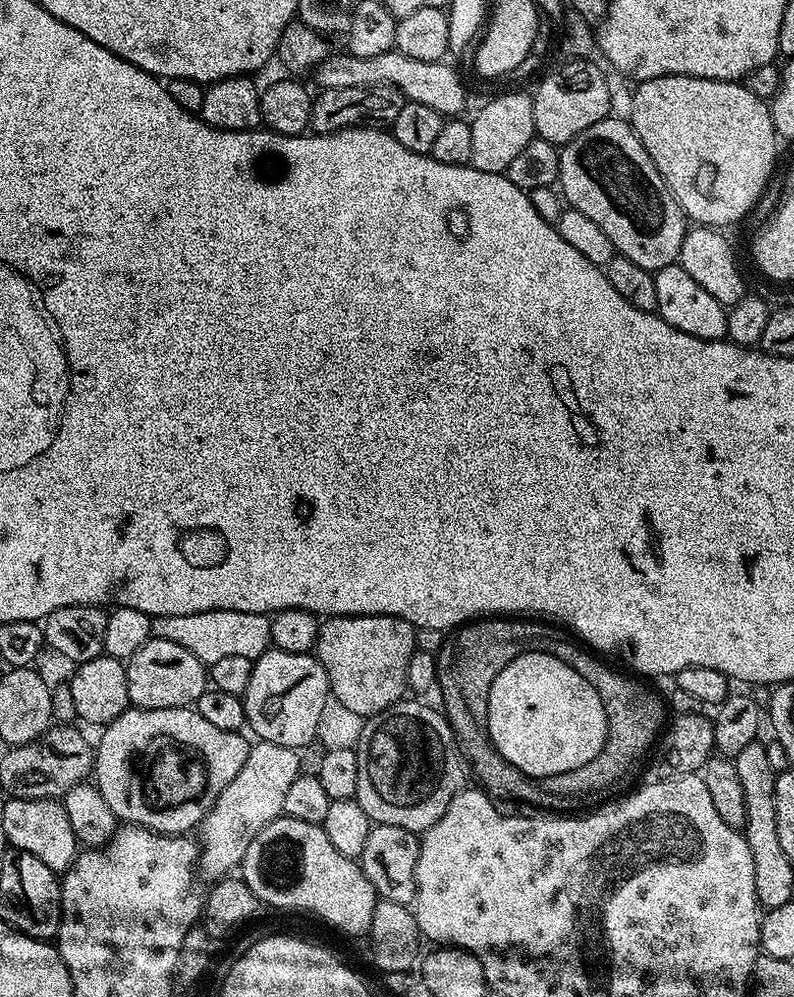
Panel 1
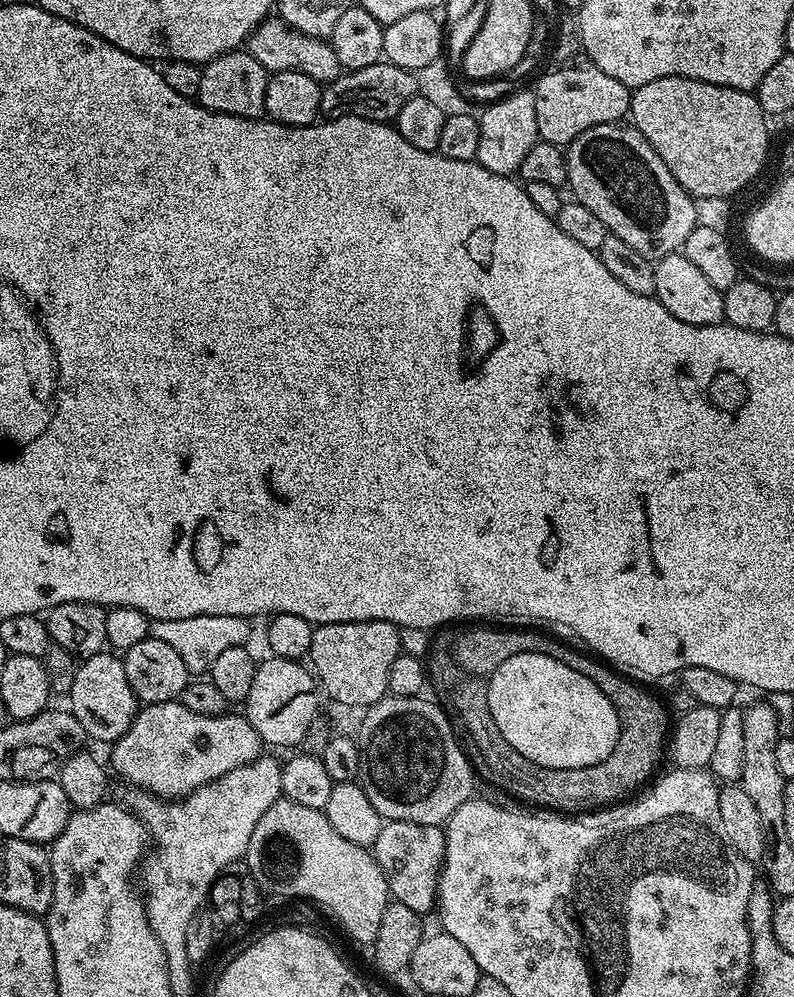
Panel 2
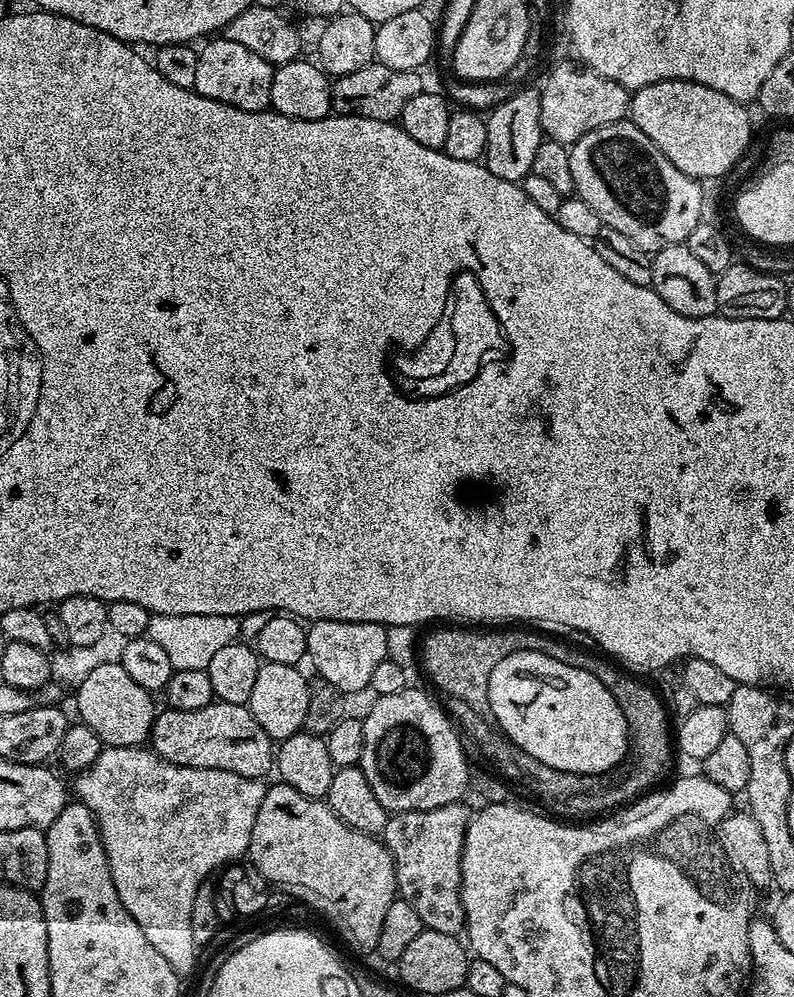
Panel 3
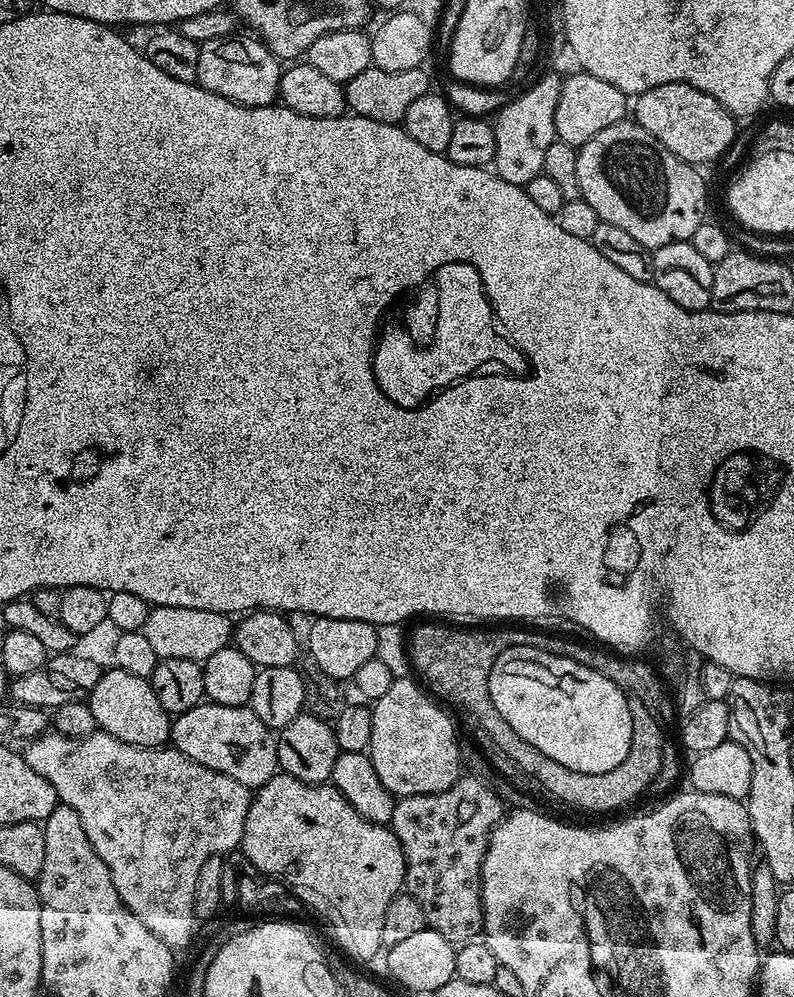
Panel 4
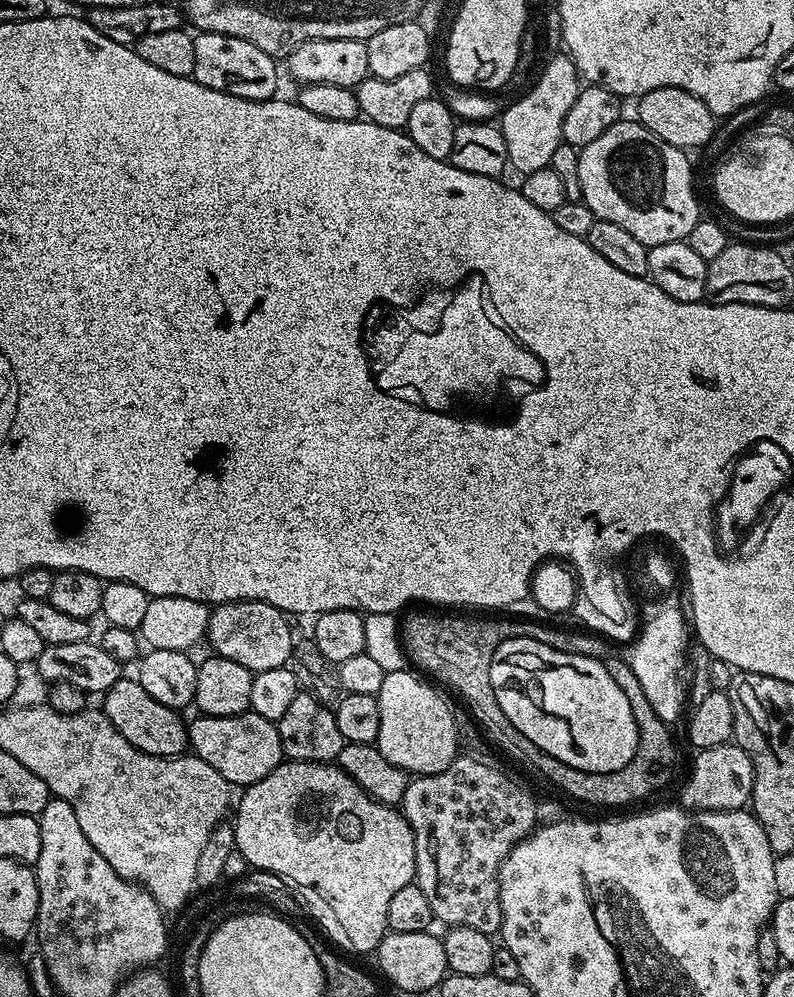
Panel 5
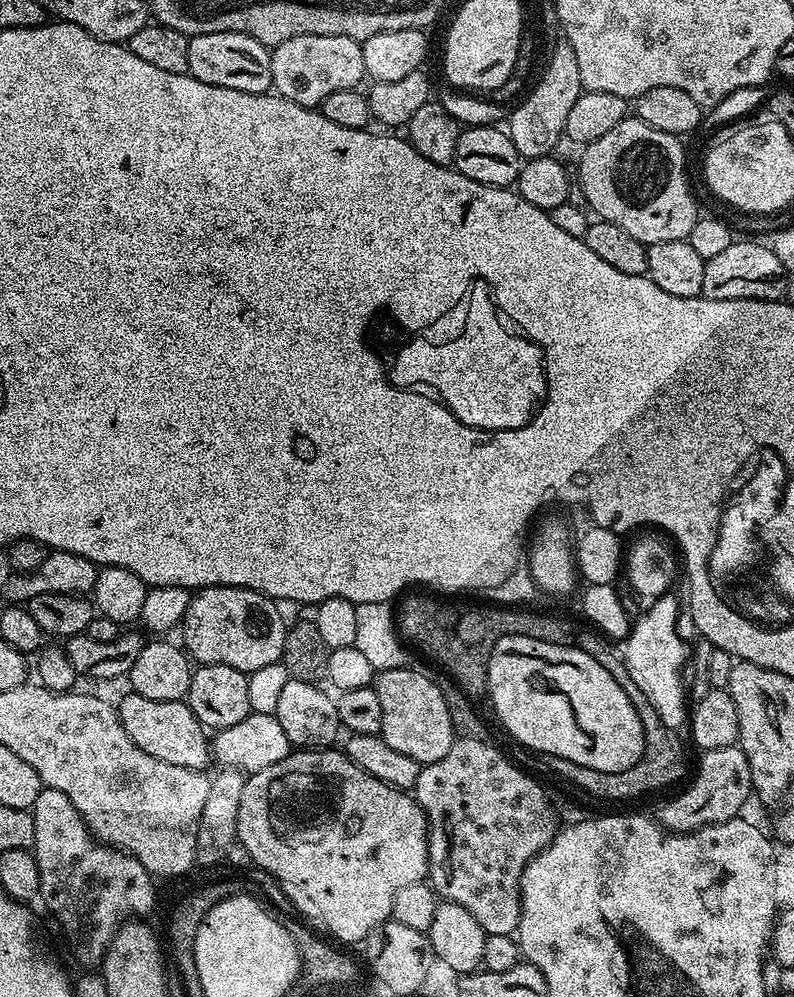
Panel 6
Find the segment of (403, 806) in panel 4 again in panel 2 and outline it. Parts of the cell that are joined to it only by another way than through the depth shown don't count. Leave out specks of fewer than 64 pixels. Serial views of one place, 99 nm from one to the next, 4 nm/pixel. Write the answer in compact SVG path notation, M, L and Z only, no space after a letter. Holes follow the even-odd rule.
M389 820L378 830L378 838L370 849L388 883L388 895L402 906L410 906L422 918L437 907L436 888L440 885L440 870L444 867L446 838L439 824L419 824Z

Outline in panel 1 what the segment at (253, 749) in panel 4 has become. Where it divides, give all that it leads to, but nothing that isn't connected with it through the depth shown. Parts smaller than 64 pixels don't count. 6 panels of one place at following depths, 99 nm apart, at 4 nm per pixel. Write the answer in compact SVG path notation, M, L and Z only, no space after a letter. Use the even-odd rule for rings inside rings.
M129 706L118 718L114 718L108 724L103 725L101 732L104 733L101 734L100 741L97 739L94 744L94 783L96 789L102 794L102 798L106 798L106 803L109 804L112 813L116 815L117 821L124 824L136 824L139 828L149 828L152 832L163 832L166 836L191 833L201 823L214 802L222 794L222 790L226 790L226 786L230 786L230 782L234 782L234 776L238 774L238 770L242 770L242 762L246 762L250 747L250 740L247 735L244 737L244 734L240 732L221 730L220 727L213 726L212 723L206 722L206 718L202 718L202 714L198 714L195 707L192 706L186 708L137 708Z

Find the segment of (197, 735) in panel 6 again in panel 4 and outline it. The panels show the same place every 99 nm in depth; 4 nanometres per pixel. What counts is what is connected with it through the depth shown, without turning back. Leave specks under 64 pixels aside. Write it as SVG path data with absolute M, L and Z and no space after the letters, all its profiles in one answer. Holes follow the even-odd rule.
M115 666L101 671L98 682L86 696L88 709L94 714L99 731L110 734L122 742L130 742L139 748L163 748L172 735L170 714L158 702L151 683L138 674L126 674Z

